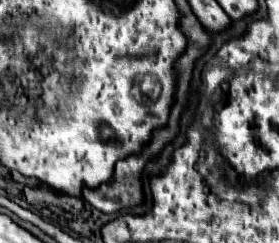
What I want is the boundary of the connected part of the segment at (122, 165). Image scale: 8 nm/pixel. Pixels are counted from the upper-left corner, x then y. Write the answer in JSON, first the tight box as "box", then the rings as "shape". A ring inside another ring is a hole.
{"box":[83,155,145,213],"shape":[[[129,155],[117,161],[113,181],[101,183],[97,189],[83,187],[83,199],[103,213],[117,213],[121,209],[139,205],[143,199],[139,197],[143,167],[145,167],[143,155]]]}

